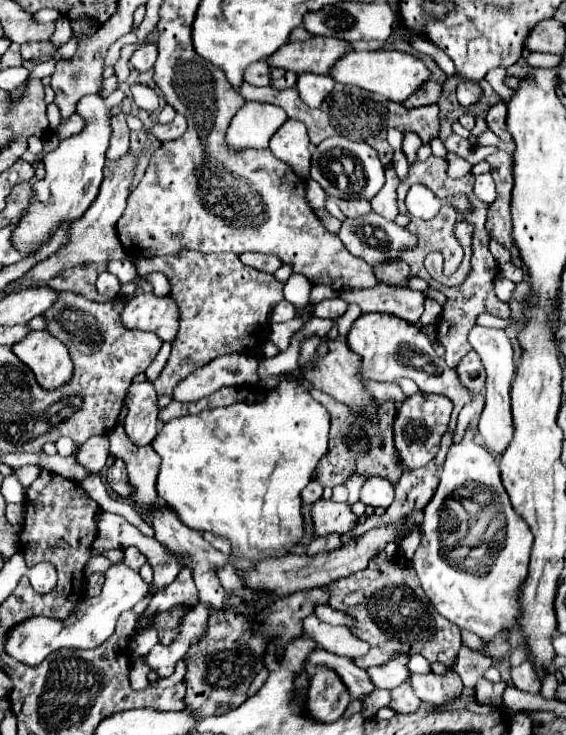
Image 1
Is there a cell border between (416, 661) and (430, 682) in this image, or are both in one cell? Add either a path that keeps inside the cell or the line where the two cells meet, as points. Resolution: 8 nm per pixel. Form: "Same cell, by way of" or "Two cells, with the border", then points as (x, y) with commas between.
Two cells, with the border (409, 674), (424, 674), (430, 672), (431, 670)

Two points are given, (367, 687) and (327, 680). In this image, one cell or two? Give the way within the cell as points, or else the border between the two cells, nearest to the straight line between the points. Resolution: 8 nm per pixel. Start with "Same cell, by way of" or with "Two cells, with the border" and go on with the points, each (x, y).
Two cells, with the border (311, 667), (325, 665), (333, 669), (333, 672), (336, 672), (337, 676), (348, 687), (353, 701)

